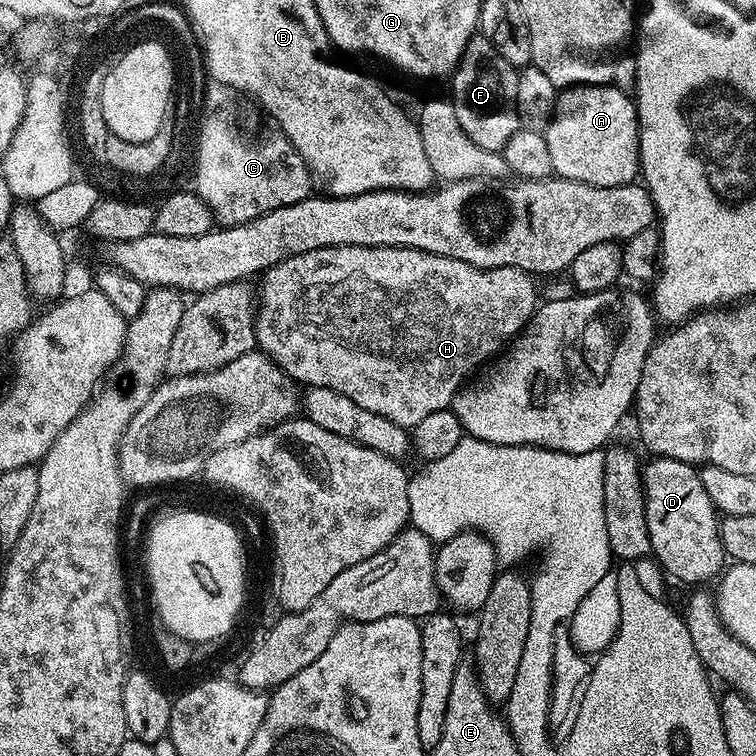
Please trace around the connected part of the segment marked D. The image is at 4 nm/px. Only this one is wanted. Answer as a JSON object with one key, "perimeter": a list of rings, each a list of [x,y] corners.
{"perimeter":[[[665,456],[649,461],[649,464],[647,461],[643,465],[642,471],[652,556],[673,581],[696,584],[692,586],[707,585],[704,583],[711,576],[716,578],[721,575],[726,564],[724,541],[720,538],[721,517],[716,504],[710,494],[706,494],[706,486],[702,486],[700,473],[693,465]]]}

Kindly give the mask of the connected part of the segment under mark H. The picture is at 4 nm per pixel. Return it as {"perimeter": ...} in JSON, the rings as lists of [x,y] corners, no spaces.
{"perimeter":[[[334,246],[322,250],[310,250],[306,254],[298,254],[294,258],[286,258],[278,262],[263,273],[260,282],[255,314],[256,343],[259,351],[270,357],[282,369],[284,375],[296,381],[297,385],[338,390],[338,394],[346,394],[346,398],[358,402],[362,410],[382,414],[382,418],[390,418],[390,422],[409,430],[429,414],[448,408],[465,381],[481,366],[487,365],[505,345],[519,336],[538,307],[537,281],[521,268],[479,268],[470,266],[458,258],[446,258],[417,248]]]}

